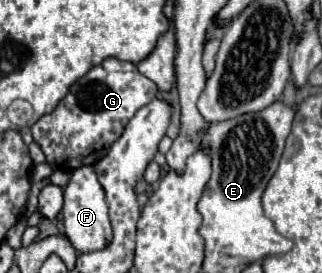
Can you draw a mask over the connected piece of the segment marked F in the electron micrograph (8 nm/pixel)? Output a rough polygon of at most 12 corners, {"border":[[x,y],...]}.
{"border":[[92,166],[64,188],[66,238],[78,254],[112,242]]}

